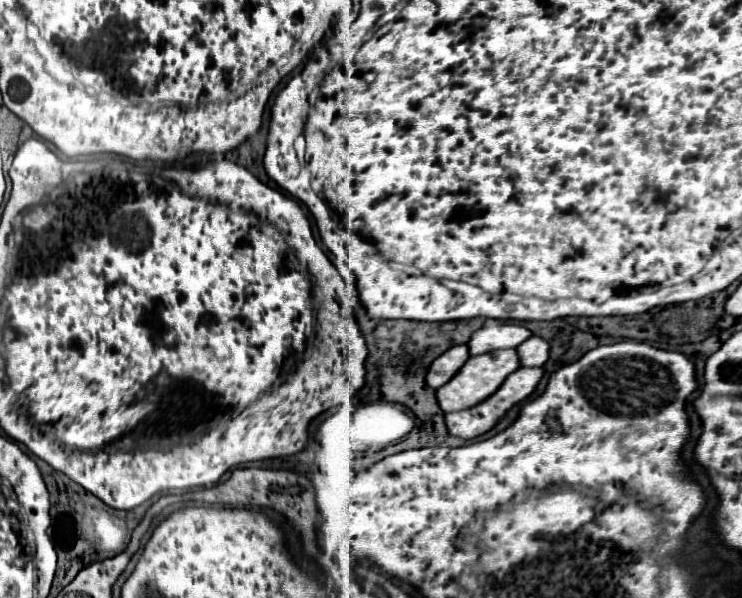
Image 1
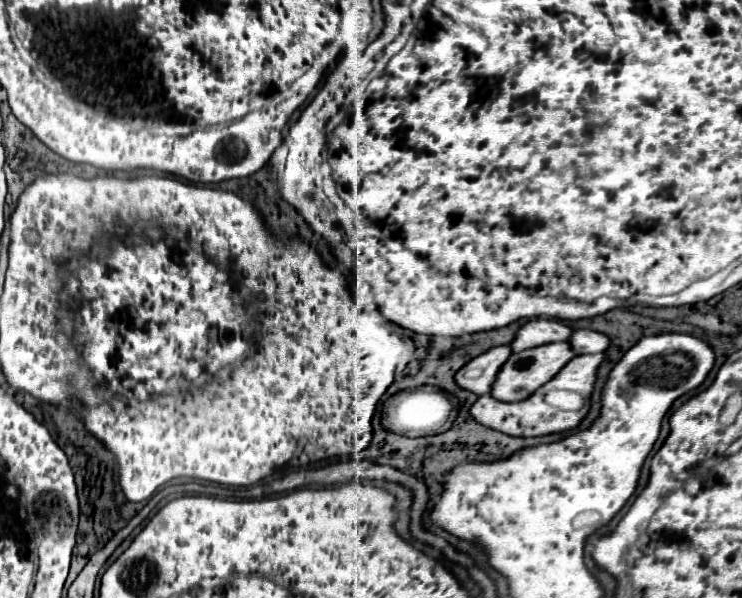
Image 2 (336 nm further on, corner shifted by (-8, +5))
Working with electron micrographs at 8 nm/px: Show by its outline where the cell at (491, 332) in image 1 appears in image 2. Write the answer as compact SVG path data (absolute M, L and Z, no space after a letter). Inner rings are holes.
M533 319L529 323L525 323L515 341L511 343L513 353L521 353L525 349L533 349L539 345L547 345L547 343L555 343L555 341L567 341L571 337L573 329L569 325L565 325L563 321L557 319Z

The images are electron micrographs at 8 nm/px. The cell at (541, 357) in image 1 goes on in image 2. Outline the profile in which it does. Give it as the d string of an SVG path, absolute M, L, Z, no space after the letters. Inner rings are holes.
M577 329L569 343L573 345L577 355L585 355L585 353L599 353L605 351L609 347L609 337L605 333L593 331L593 329Z

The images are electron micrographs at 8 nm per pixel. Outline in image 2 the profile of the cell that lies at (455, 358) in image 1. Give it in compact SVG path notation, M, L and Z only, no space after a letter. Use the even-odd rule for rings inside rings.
M509 345L493 347L493 349L485 351L483 355L469 361L461 371L457 371L457 375L455 375L457 385L475 395L487 395L493 387L493 381L495 381L499 369L503 367L503 363L509 359L511 353L513 351Z

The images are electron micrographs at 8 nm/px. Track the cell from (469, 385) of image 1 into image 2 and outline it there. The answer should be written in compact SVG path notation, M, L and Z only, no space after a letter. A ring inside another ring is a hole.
M567 341L565 343L541 345L541 347L535 347L535 349L527 349L523 353L513 353L511 359L499 371L495 385L491 389L491 397L505 401L505 403L523 401L523 399L531 397L531 393L535 393L541 385L551 381L573 357L575 357L575 351L573 351L571 343L567 343Z

